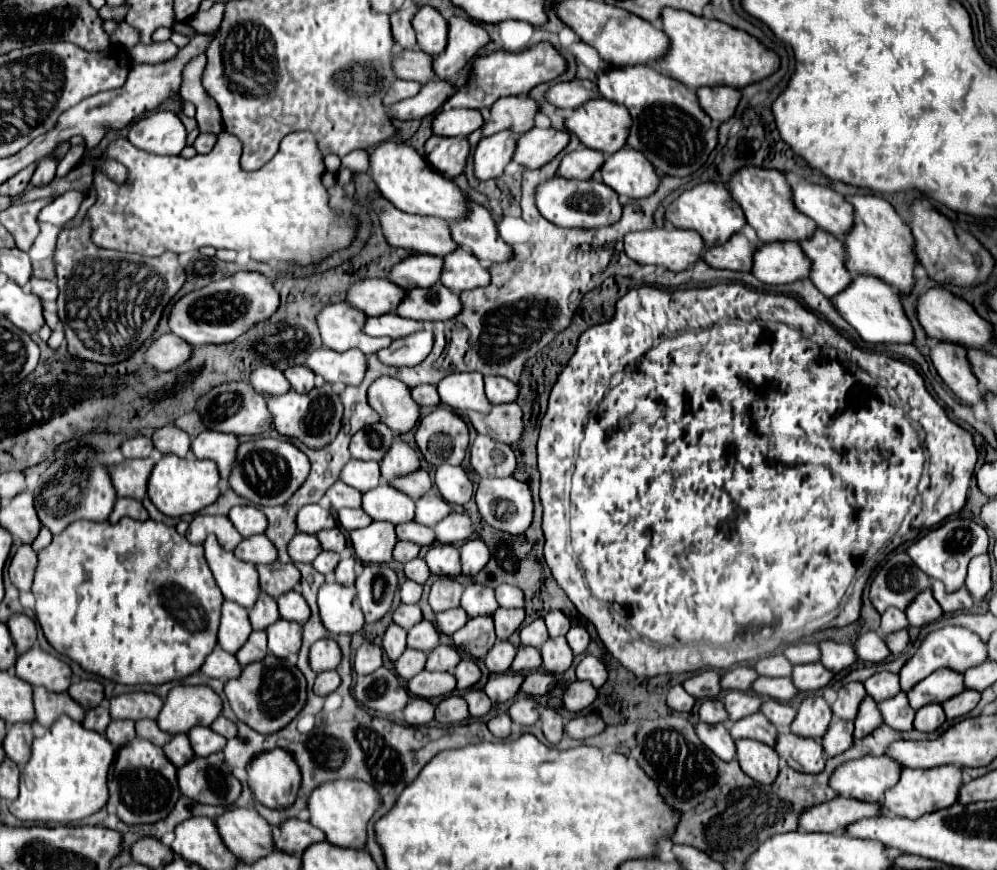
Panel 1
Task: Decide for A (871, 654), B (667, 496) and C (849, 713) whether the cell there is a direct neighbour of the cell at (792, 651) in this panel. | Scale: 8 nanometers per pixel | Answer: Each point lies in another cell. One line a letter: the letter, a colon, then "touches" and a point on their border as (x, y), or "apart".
A: apart
B: touches (794, 642)
C: apart

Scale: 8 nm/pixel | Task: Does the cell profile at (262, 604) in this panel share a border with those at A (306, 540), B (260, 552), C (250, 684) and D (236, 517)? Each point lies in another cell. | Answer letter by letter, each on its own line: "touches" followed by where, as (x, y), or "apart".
A: apart
B: apart
C: apart
D: apart

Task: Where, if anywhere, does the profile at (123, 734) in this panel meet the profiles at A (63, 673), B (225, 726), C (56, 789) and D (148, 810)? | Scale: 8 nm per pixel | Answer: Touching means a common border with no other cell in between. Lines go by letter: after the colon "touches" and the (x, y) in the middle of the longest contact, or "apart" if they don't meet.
A: apart
B: apart
C: touches (110, 742)
D: touches (127, 743)

